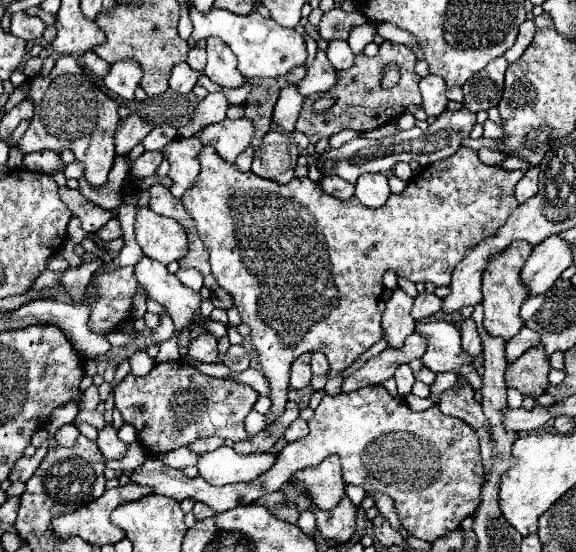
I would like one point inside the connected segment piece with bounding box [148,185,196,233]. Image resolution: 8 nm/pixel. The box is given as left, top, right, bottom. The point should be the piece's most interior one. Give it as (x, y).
(161, 201)

